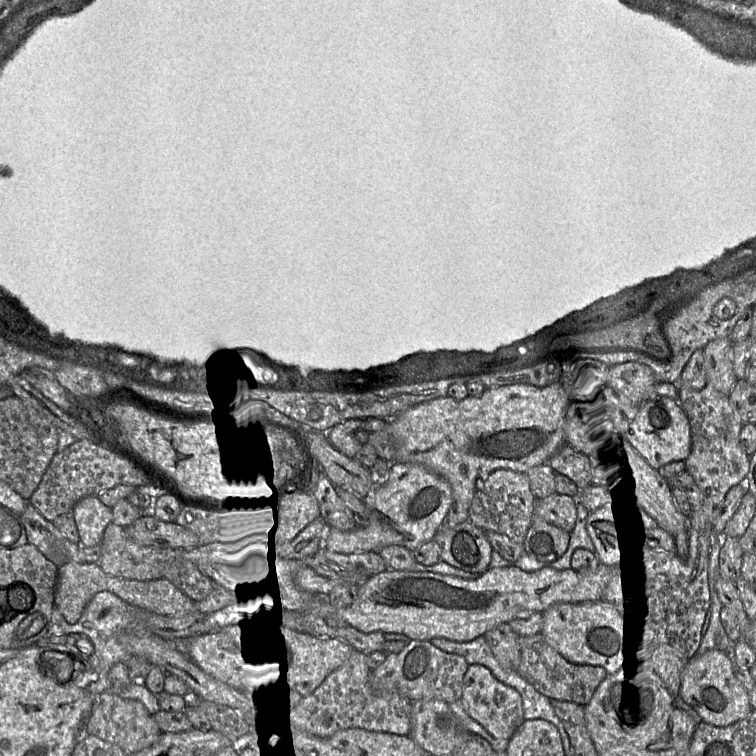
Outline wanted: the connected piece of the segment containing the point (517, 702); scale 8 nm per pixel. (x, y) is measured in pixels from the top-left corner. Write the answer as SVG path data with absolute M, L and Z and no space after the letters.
M481 664L469 665L463 679L463 694L460 703L473 720L497 739L510 740L524 721L520 693L497 680L489 668Z

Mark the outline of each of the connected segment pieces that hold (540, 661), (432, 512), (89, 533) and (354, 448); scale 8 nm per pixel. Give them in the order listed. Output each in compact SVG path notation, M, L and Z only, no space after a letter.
M541 632L532 636L520 636L518 646L520 663L517 673L551 700L573 701L584 706L607 675L606 669L600 664L569 661L546 641Z
M392 462L385 484L376 486L364 501L371 510L366 523L351 531L340 531L328 527L323 546L326 550L342 554L379 553L380 550L387 546L399 545L407 550L415 551L422 544L435 537L444 523L454 499L451 485L440 475L417 464Z
M87 496L79 500L71 512L78 530L81 546L93 547L100 545L106 528L113 523L112 508L103 504L97 496Z
M350 419L334 426L327 433L330 444L343 455L354 458L368 441L364 420Z

